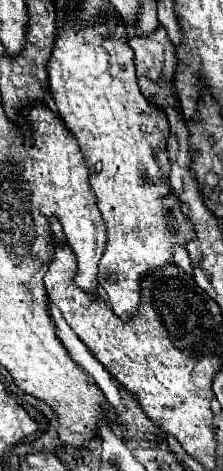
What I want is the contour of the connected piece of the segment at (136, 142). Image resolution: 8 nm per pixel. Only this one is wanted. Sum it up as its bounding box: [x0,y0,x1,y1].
[48,17,194,321]

